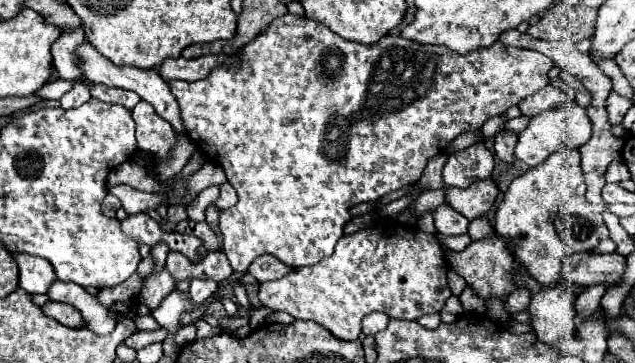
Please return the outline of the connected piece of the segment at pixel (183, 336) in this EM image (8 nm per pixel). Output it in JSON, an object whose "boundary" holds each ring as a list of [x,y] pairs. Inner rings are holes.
{"boundary":[[[185,325],[185,327],[181,327],[181,331],[177,333],[175,341],[183,347],[183,345],[191,343],[191,341],[195,339],[195,335],[197,335],[197,327],[195,327],[195,325]]]}

